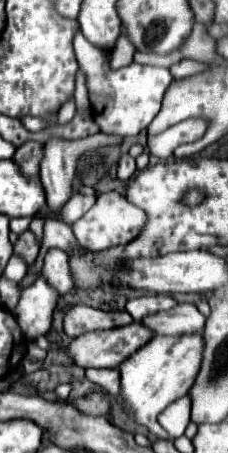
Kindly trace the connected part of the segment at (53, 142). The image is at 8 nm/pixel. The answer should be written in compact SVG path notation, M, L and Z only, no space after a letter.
M96 133L96 135L90 135L86 139L78 139L78 141L68 141L68 139L60 139L60 137L52 137L48 141L44 141L44 155L42 155L42 161L40 161L40 179L42 179L42 185L46 189L46 203L48 203L48 209L52 211L58 211L68 199L70 199L70 185L74 181L74 175L76 175L76 163L78 159L82 157L82 153L86 151L96 151L100 147L110 147L110 145L120 145L124 141L124 137L120 135L108 135L108 133Z

